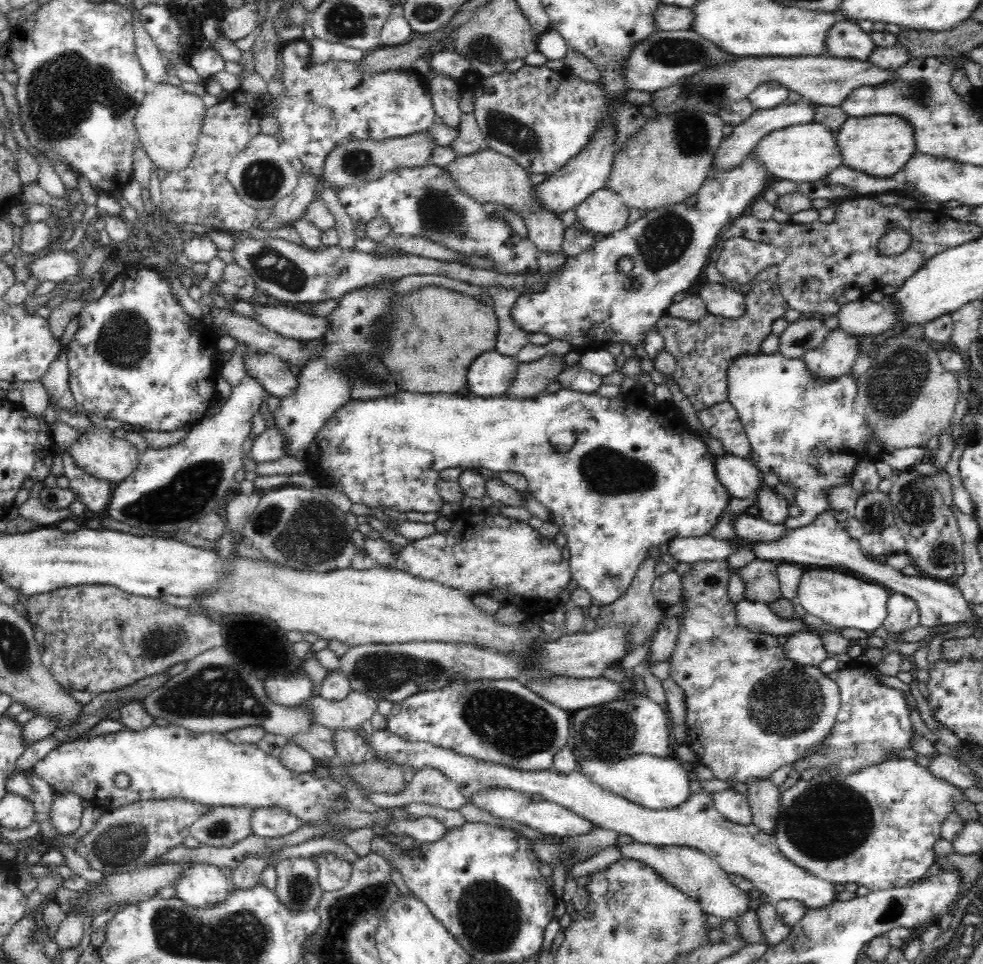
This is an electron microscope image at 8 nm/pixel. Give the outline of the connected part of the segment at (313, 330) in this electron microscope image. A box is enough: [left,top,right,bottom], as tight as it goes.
[252,301,326,341]

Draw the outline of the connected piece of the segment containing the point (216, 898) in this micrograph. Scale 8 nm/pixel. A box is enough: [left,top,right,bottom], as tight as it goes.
[176,864,231,909]

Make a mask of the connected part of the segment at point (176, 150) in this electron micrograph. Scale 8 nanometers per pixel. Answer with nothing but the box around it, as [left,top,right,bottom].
[133,81,205,175]

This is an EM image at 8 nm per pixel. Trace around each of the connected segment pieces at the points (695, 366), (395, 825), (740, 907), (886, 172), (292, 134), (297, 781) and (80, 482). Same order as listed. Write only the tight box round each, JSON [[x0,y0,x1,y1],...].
[[655,281,789,410],[388,816,447,845],[614,842,752,920],[834,116,917,180],[276,38,436,180],[33,724,356,843],[56,450,114,512]]

